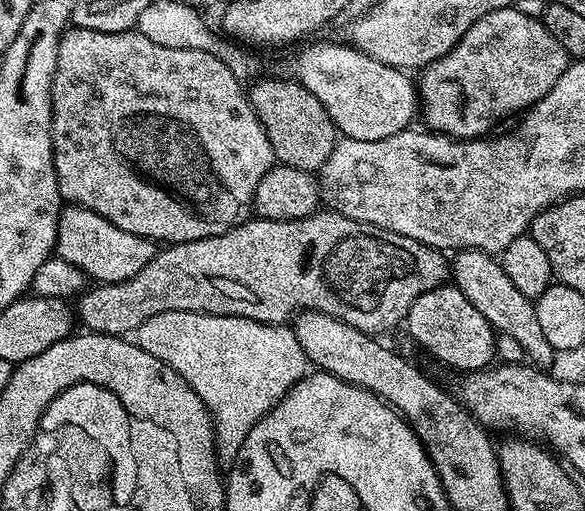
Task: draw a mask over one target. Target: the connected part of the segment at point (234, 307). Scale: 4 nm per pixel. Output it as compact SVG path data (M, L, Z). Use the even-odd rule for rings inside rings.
M319 212L300 220L268 220L267 218L254 216L223 234L201 238L195 242L176 242L159 249L155 253L154 258L148 260L148 264L144 264L144 268L140 268L140 272L136 272L136 276L132 276L128 280L91 285L83 290L81 294L77 295L76 318L81 325L82 322L86 325L83 327L91 334L130 336L140 328L140 324L144 320L148 320L148 316L160 316L160 312L165 310L187 310L188 312L196 312L198 314L240 316L248 320L263 322L269 326L280 326L289 323L291 319L301 314L303 310L315 310L316 312L324 312L328 316L332 316L336 320L340 320L344 324L348 324L365 334L382 336L385 330L390 330L393 326L401 327L405 323L412 304L416 304L416 300L420 296L424 296L424 292L432 292L436 288L447 285L451 278L452 266L443 251L436 250L433 246L425 246L423 242L418 242L415 238L400 236L396 232L385 230L384 228L376 228L367 222L357 222L343 214Z

